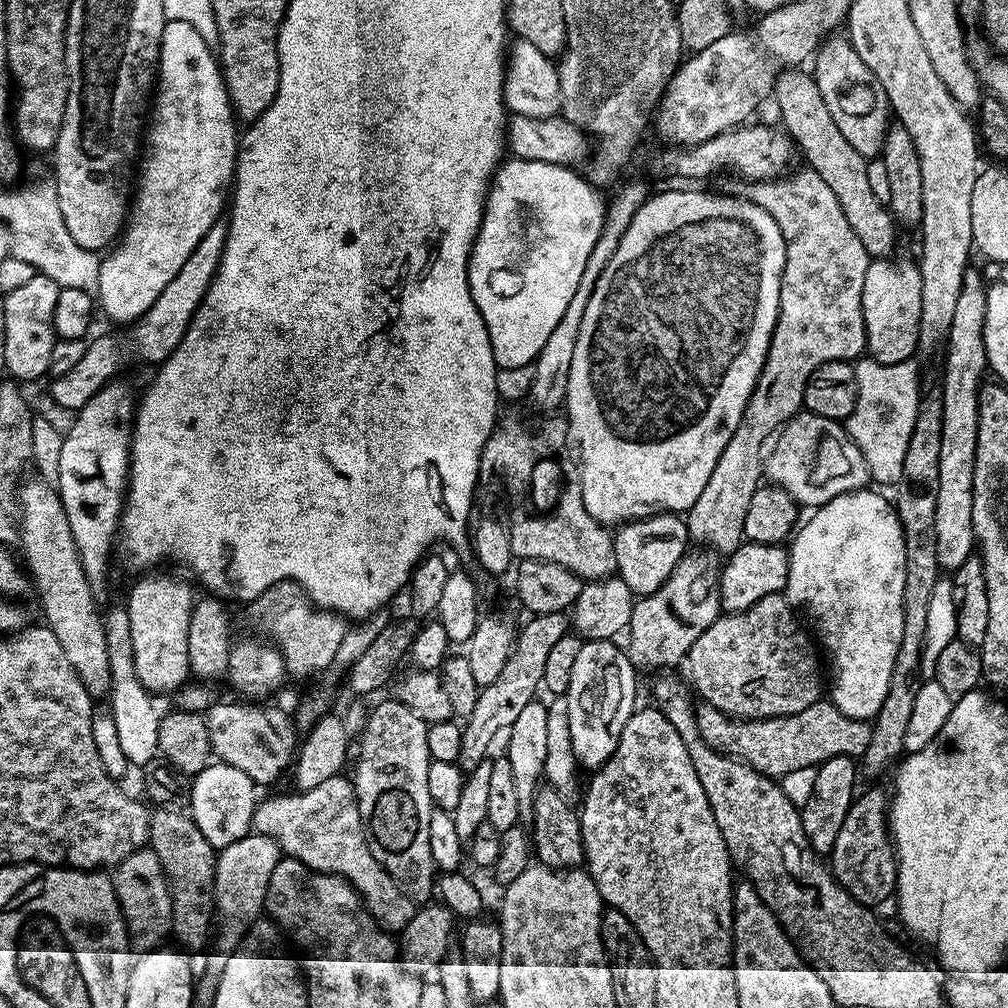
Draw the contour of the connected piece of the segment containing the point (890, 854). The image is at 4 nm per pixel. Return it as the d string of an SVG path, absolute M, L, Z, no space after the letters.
M880 788L870 789L865 796L857 795L830 850L832 875L859 904L865 906L876 906L872 904L880 904L883 900L891 901L896 890L898 857L890 835L889 808L889 793Z

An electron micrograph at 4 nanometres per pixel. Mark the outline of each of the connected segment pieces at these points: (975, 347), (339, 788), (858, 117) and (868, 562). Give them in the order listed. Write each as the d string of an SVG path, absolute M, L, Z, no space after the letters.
M969 270L962 278L962 290L958 294L957 308L954 309L954 322L950 324L944 356L944 381L938 395L942 402L942 447L938 457L938 503L934 510L934 546L938 546L938 562L945 573L955 572L966 558L974 554L977 543L974 534L974 454L978 452L978 402L980 389L985 383L984 372L989 371L986 358L984 327L986 326L986 280Z
M334 775L313 789L297 791L296 796L261 799L252 815L253 829L257 833L267 833L268 824L276 824L274 837L285 857L301 860L317 874L339 874L356 889L366 908L368 904L367 911L377 925L385 929L403 929L417 912L417 905L407 894L401 895L401 900L396 897L396 879L373 856L358 810L356 789L353 781L345 776Z
M844 34L829 35L817 47L815 60L814 79L818 94L822 94L822 102L826 102L826 110L830 110L830 118L834 118L846 142L850 142L858 154L865 158L879 157L890 127L890 109L882 82L878 82L878 78L874 78L874 70L870 70L870 66L858 58L851 40Z
M861 490L858 492L847 492L830 502L821 504L819 508L811 513L808 521L799 525L798 531L791 537L790 551L788 553L788 581L784 587L783 595L797 613L808 615L807 623L816 627L815 635L824 636L828 648L832 651L832 693L830 699L842 714L850 718L871 721L878 714L882 702L888 693L888 684L892 680L894 662L898 654L898 646L902 642L902 618L904 607L902 606L902 590L904 589L904 575L906 574L906 546L902 538L902 526L896 513L893 501L876 492Z

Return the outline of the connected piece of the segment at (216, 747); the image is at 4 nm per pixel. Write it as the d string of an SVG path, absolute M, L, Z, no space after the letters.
M214 702L205 713L212 753L221 761L242 770L257 787L274 783L293 761L298 732L288 712L270 706L254 706L252 702Z

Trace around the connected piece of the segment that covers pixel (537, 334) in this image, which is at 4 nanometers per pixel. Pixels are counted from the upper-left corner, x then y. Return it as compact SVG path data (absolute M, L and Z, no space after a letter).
M508 158L496 169L496 175L491 181L488 190L488 201L484 204L484 217L480 223L480 232L472 243L472 254L468 257L468 281L470 282L470 294L482 314L482 322L486 322L486 330L490 334L490 346L496 359L497 368L513 368L514 366L526 366L533 363L540 355L542 346L546 346L546 338L554 334L554 326L562 322L562 314L566 314L566 308L570 306L570 300L574 298L574 290L578 290L578 282L582 282L582 274L586 270L586 262L594 250L596 243L600 241L600 235L604 229L606 219L606 200L603 200L601 189L595 188L579 171L563 164L551 164L550 162L530 162Z

